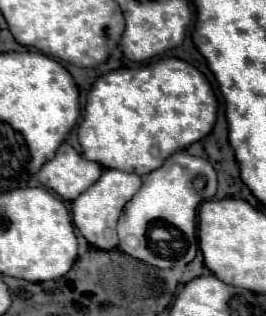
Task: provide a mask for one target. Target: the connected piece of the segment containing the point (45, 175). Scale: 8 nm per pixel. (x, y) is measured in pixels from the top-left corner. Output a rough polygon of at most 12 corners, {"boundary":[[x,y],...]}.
{"boundary":[[69,143],[39,169],[41,185],[73,201],[101,173]]}

